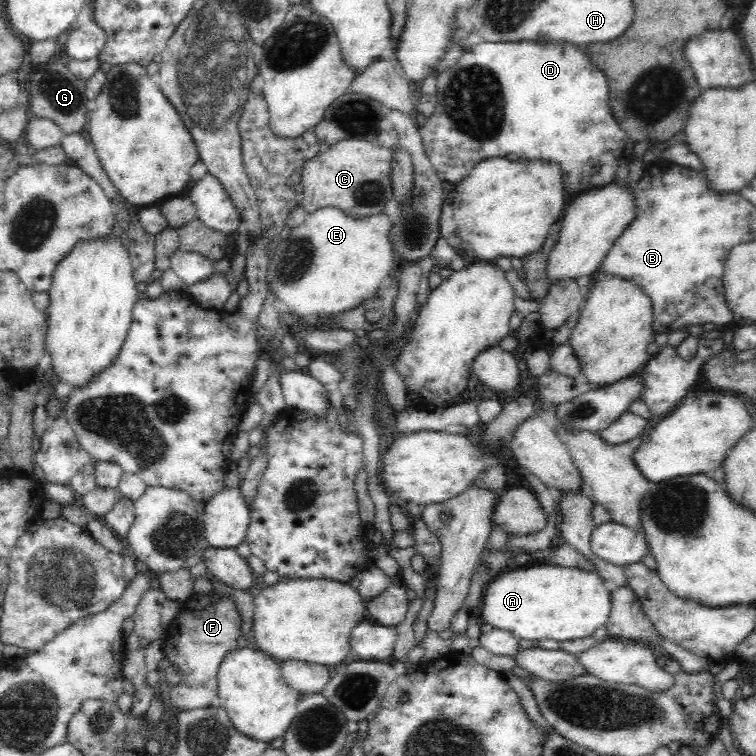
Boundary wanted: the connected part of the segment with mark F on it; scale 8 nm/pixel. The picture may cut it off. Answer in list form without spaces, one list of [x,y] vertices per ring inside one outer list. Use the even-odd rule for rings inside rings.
[[[212,589],[193,592],[161,636],[165,657],[178,666],[183,679],[170,692],[170,700],[181,709],[199,709],[217,703],[217,672],[224,658],[236,647],[242,631],[242,617],[232,597],[224,597]]]

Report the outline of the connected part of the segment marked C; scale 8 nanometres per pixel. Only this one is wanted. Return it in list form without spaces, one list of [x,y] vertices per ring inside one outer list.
[[[364,139],[339,140],[324,153],[318,153],[304,164],[301,181],[304,189],[302,208],[312,213],[332,206],[352,218],[380,214],[393,198],[392,157],[393,148],[384,148]]]

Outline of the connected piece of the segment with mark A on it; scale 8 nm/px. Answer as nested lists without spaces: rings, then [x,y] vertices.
[[[527,564],[520,570],[506,572],[491,579],[484,586],[481,613],[486,627],[495,626],[511,632],[522,640],[572,640],[594,634],[594,630],[606,624],[611,611],[611,593],[597,572],[586,572],[582,568],[568,568],[556,564]]]

